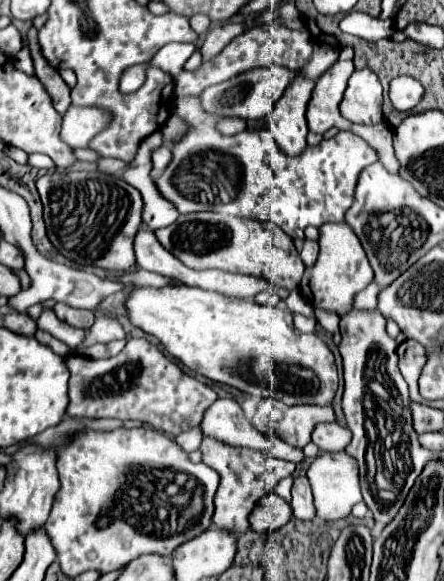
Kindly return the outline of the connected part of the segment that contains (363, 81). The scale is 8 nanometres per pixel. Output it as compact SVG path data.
M369 68L355 70L349 78L345 98L341 102L341 114L359 124L377 124L383 118L383 88Z

